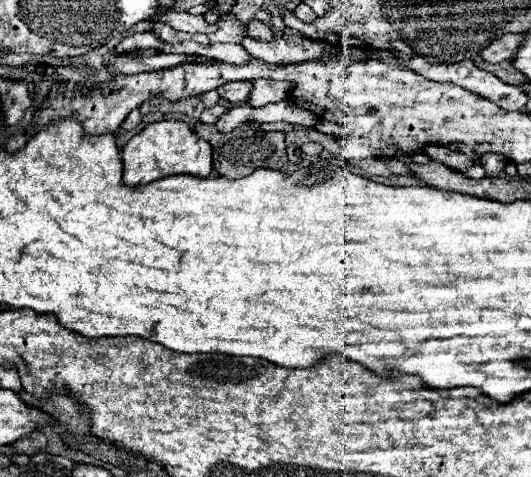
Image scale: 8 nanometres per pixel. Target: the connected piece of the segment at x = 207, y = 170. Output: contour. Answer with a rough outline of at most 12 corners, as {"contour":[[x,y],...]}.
{"contour":[[181,120],[147,124],[123,148],[123,182],[209,176],[211,146]]}

